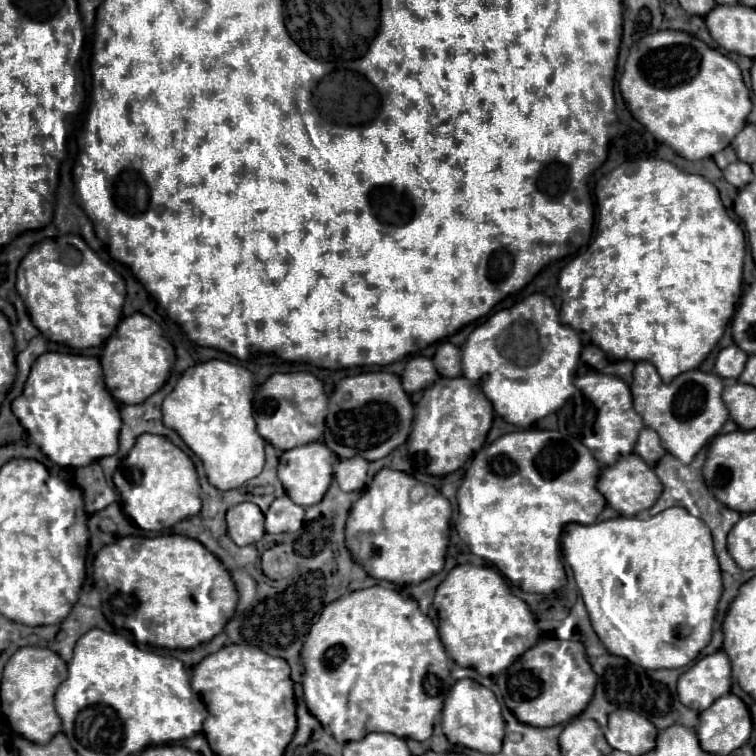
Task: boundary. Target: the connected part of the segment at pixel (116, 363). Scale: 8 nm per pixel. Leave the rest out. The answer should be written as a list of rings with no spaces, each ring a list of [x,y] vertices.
[[[141,312],[121,320],[115,334],[105,342],[101,354],[107,390],[111,390],[111,396],[121,404],[141,404],[155,394],[167,382],[173,362],[175,350],[163,336],[159,324]]]

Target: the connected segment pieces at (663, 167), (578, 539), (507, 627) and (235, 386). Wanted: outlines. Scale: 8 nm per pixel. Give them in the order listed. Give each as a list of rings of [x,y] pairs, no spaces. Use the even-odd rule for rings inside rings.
[[[610,150],[607,161],[593,175],[595,196],[599,209],[597,236],[589,244],[589,248],[573,258],[561,271],[558,286],[563,290],[560,321],[573,330],[577,330],[591,344],[597,344],[609,359],[613,361],[633,360],[633,362],[651,362],[663,382],[671,382],[675,376],[699,368],[699,364],[709,356],[715,344],[721,340],[729,318],[734,315],[741,298],[741,280],[743,280],[743,258],[745,258],[745,234],[741,226],[727,214],[717,188],[697,174],[687,174],[679,170],[675,164],[661,160],[657,156],[631,159]]]
[[[667,508],[649,520],[619,516],[589,526],[567,524],[563,532],[563,558],[573,568],[593,630],[611,654],[647,670],[681,668],[691,664],[709,644],[717,602],[723,592],[721,570],[709,528],[685,508]]]
[[[461,564],[455,566],[447,578],[439,584],[433,606],[439,614],[439,636],[447,656],[453,658],[461,668],[475,668],[481,676],[497,676],[505,668],[509,668],[523,652],[527,652],[531,646],[539,640],[539,626],[535,622],[535,616],[531,614],[525,600],[517,598],[507,580],[489,566],[473,566],[473,564]]]
[[[209,360],[193,368],[187,368],[179,378],[177,386],[173,388],[173,392],[163,400],[163,424],[183,438],[191,452],[203,462],[209,482],[219,490],[239,488],[247,480],[259,476],[263,470],[265,440],[257,434],[255,420],[251,418],[253,388],[255,388],[253,374],[247,368],[223,360]]]

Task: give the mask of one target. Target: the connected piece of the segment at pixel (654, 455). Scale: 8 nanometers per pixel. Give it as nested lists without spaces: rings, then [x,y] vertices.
[[[643,428],[639,434],[639,440],[635,444],[635,454],[639,454],[649,466],[655,466],[657,460],[665,454],[665,448],[661,446],[661,440],[655,430]]]

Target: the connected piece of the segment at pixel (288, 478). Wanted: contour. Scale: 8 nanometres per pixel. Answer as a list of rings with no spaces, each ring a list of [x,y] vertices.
[[[319,442],[283,452],[279,458],[279,480],[283,482],[287,496],[303,508],[321,502],[333,478],[333,460],[335,456],[331,454],[331,450],[327,450],[327,446]]]

